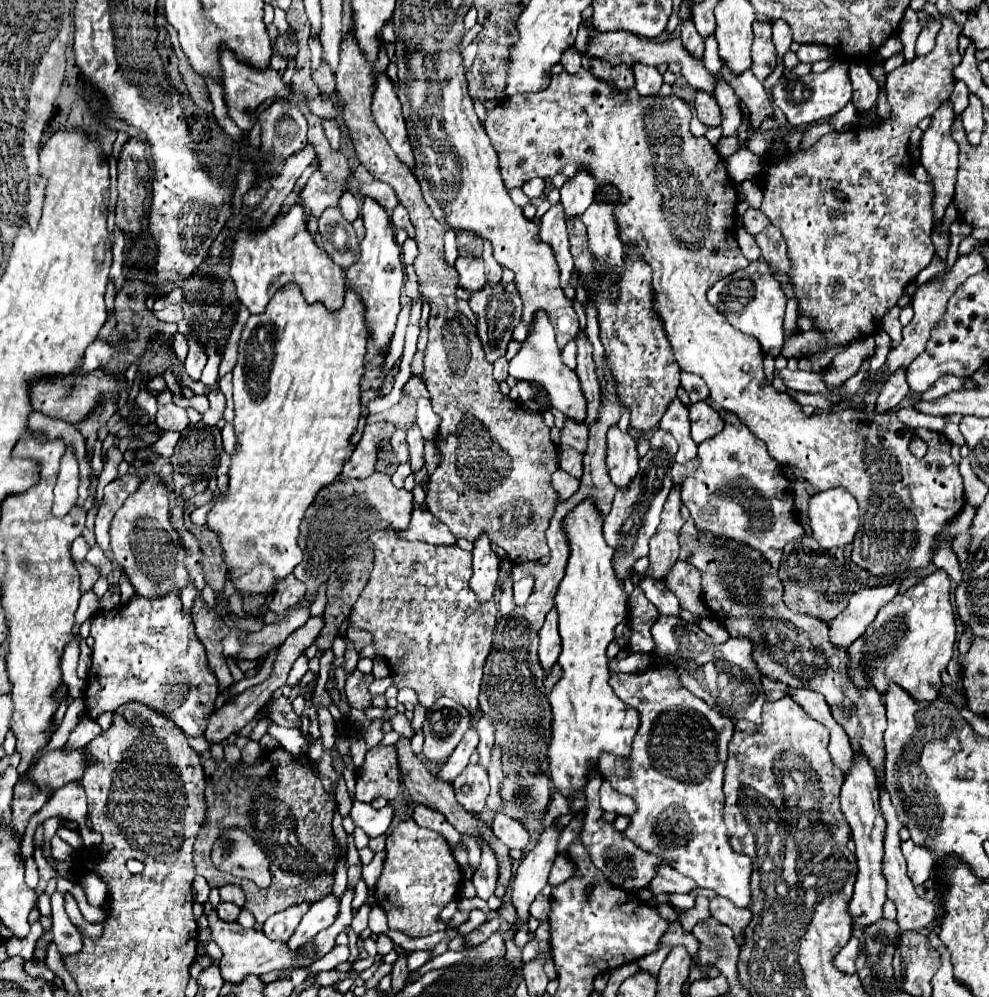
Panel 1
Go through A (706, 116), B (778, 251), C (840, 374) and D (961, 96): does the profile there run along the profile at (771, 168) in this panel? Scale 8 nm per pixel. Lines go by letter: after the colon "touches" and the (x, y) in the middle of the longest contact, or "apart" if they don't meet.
A: apart
B: touches (786, 246)
C: touches (860, 338)
D: touches (953, 89)

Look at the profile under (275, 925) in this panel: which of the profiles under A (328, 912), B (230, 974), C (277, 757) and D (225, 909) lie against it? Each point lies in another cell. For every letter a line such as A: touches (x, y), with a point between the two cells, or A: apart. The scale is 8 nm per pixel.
A: touches (299, 923)
B: touches (272, 938)
C: touches (286, 908)
D: apart

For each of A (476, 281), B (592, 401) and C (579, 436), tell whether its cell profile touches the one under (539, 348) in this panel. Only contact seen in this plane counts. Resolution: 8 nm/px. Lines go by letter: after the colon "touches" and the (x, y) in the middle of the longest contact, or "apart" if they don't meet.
A: apart
B: touches (582, 393)
C: touches (574, 418)

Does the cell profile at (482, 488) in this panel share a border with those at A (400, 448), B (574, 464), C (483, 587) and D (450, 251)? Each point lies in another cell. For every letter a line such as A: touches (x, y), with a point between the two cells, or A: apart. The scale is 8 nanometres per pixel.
A: apart
B: touches (557, 457)
C: touches (486, 535)
D: touches (443, 250)

